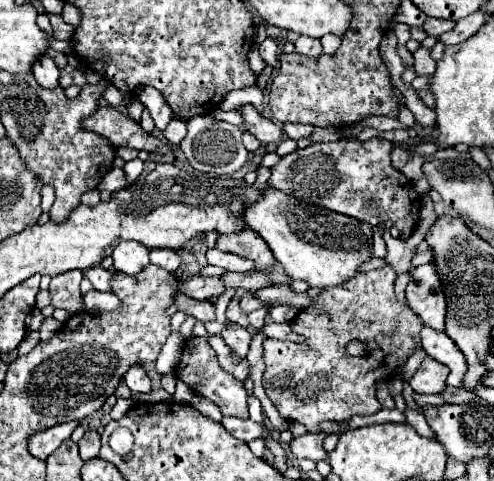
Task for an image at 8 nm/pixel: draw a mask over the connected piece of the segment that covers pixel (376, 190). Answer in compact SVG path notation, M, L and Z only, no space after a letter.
M344 138L336 140L336 142L314 142L306 148L298 148L294 152L282 156L280 162L272 168L272 176L270 176L268 184L276 190L282 190L284 194L292 194L298 200L334 210L338 214L358 218L372 226L378 226L380 222L390 220L400 230L400 240L408 240L420 220L420 198L418 198L412 182L404 174L400 174L400 170L396 170L392 166L392 160L390 160L392 148L394 148L394 144L384 138L372 138L366 142L344 140Z

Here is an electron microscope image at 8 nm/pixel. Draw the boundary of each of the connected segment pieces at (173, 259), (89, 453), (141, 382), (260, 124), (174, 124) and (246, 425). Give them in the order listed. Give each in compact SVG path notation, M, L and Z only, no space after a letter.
M150 250L150 262L174 274L180 266L180 256L174 250Z
M88 428L86 436L80 440L78 446L80 446L80 456L82 456L84 462L96 458L98 452L100 452L100 434L98 434L98 430Z
M132 366L132 370L126 372L124 382L132 392L150 392L152 390L150 388L150 376L144 370L144 366Z
M252 104L242 106L242 112L244 112L244 120L246 120L244 122L246 130L252 132L262 144L276 144L280 140L280 136L282 136L280 128L272 120L264 118Z
M172 118L168 128L164 130L164 136L168 138L170 144L178 144L184 138L184 134L186 134L186 122L180 118Z
M224 416L224 418L222 418L222 426L224 426L232 436L236 436L236 438L240 438L240 440L244 440L244 442L262 438L262 436L266 434L266 432L264 432L258 424L254 424L252 420L244 422L244 420L234 418L234 416Z

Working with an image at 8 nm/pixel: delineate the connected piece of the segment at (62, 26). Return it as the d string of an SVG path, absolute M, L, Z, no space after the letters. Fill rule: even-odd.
M50 14L50 22L52 22L52 28L54 28L54 34L52 34L52 38L56 38L56 40L68 40L68 42L72 42L72 38L74 38L74 32L76 32L76 28L74 28L74 26L66 24L66 22L62 20L62 16L54 16L54 14Z

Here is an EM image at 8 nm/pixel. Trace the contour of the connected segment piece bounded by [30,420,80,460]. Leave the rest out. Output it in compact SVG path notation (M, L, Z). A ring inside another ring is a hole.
M66 422L66 424L58 424L58 426L52 426L40 434L36 434L32 438L32 446L30 446L30 454L34 454L36 458L40 460L48 460L48 456L62 444L70 438L70 434L74 432L74 428L78 426L80 422Z

